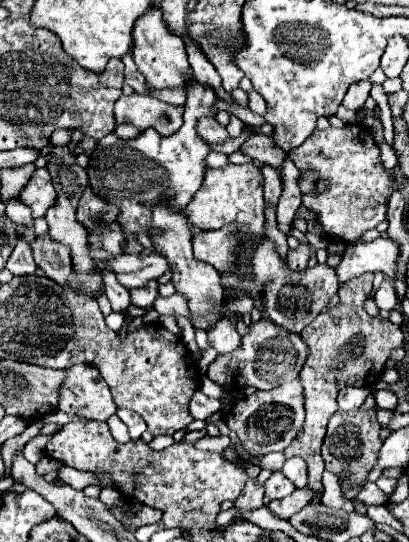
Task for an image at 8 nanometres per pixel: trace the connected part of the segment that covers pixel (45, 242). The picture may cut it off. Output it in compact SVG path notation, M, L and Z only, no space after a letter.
M49 234L35 236L35 240L29 246L33 252L35 264L45 270L45 276L65 286L65 276L69 276L69 272L73 270L69 248L55 242Z

